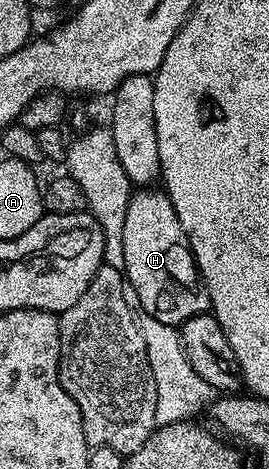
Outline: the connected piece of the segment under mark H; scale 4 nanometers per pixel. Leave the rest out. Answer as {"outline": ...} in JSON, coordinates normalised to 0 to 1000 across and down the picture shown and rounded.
{"outline":[[[513,403],[483,418],[476,454],[461,454],[461,580],[465,601],[520,633],[524,661],[546,663],[580,684],[610,684],[610,693],[673,699],[714,676],[770,670],[784,661],[781,629],[751,606],[736,569],[721,563],[721,542],[706,535],[706,516],[669,480],[669,463],[654,463],[654,446],[613,405]]]}

